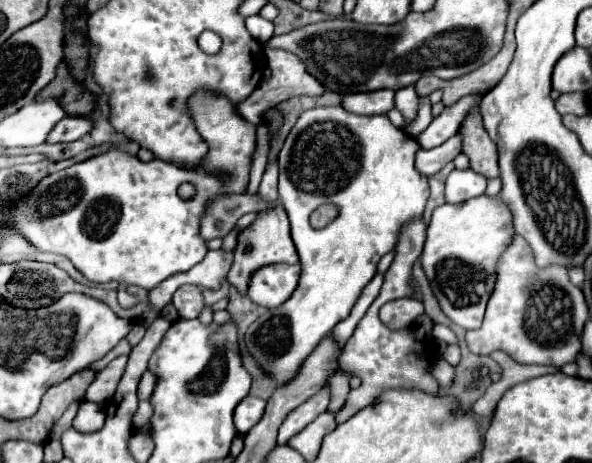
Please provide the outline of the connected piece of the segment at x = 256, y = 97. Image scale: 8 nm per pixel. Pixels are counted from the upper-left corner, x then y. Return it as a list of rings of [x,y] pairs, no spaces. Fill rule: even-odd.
[[[266,49],[266,59],[268,59],[268,67],[272,71],[272,79],[270,81],[262,81],[250,93],[248,99],[244,99],[244,101],[240,101],[240,105],[236,105],[238,113],[244,119],[248,119],[252,125],[258,125],[264,109],[270,109],[270,107],[274,107],[274,105],[278,105],[278,103],[282,103],[282,101],[286,101],[290,97],[296,97],[296,95],[320,97],[324,93],[324,87],[304,69],[304,63],[296,55],[292,55],[292,53],[284,51],[284,49],[282,51],[280,49]]]

